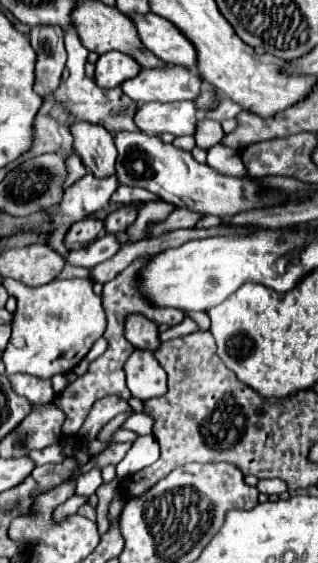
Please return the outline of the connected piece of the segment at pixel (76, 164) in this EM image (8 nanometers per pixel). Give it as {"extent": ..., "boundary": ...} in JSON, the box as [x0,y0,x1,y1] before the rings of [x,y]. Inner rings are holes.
{"extent":[64,155,88,189],"boundary":[[[72,155],[72,157],[66,161],[66,167],[68,167],[68,179],[64,181],[64,189],[72,187],[72,183],[76,183],[78,179],[82,179],[82,177],[88,173],[78,155]]]}

